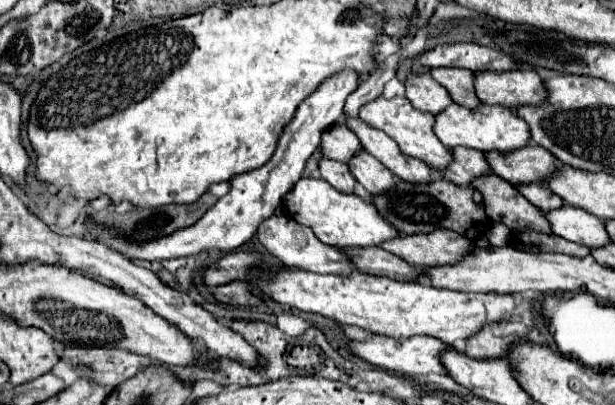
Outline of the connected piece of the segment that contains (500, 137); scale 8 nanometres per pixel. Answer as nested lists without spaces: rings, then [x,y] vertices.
[[[453,103],[453,105],[449,105],[449,109],[439,113],[435,119],[437,119],[435,121],[435,135],[449,149],[461,145],[461,147],[479,149],[483,153],[487,153],[487,151],[509,153],[509,151],[523,149],[531,141],[529,125],[507,107],[479,105],[477,109],[467,109],[467,107],[461,107],[461,105]]]

